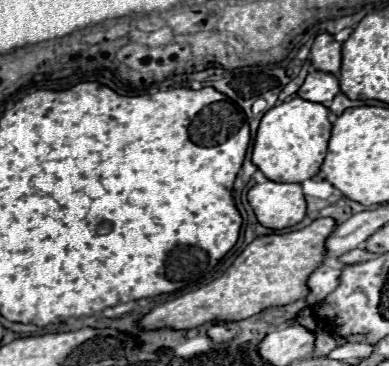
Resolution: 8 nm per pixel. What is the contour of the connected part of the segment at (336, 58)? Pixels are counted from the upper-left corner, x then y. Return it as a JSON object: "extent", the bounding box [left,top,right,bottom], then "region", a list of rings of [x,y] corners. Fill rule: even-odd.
{"extent":[310,33,342,75],"region":[[[328,33],[318,35],[314,39],[312,51],[310,51],[314,69],[338,75],[340,73],[340,65],[342,65],[342,53],[340,53],[340,49],[342,49],[342,45],[338,41],[334,41],[332,35],[328,35]]]}

